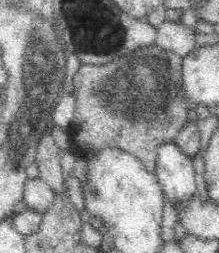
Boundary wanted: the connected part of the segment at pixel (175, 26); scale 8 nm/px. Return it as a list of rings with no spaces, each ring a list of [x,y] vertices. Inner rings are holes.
[[[163,22],[156,28],[155,46],[183,58],[196,47],[195,32],[181,22]]]

